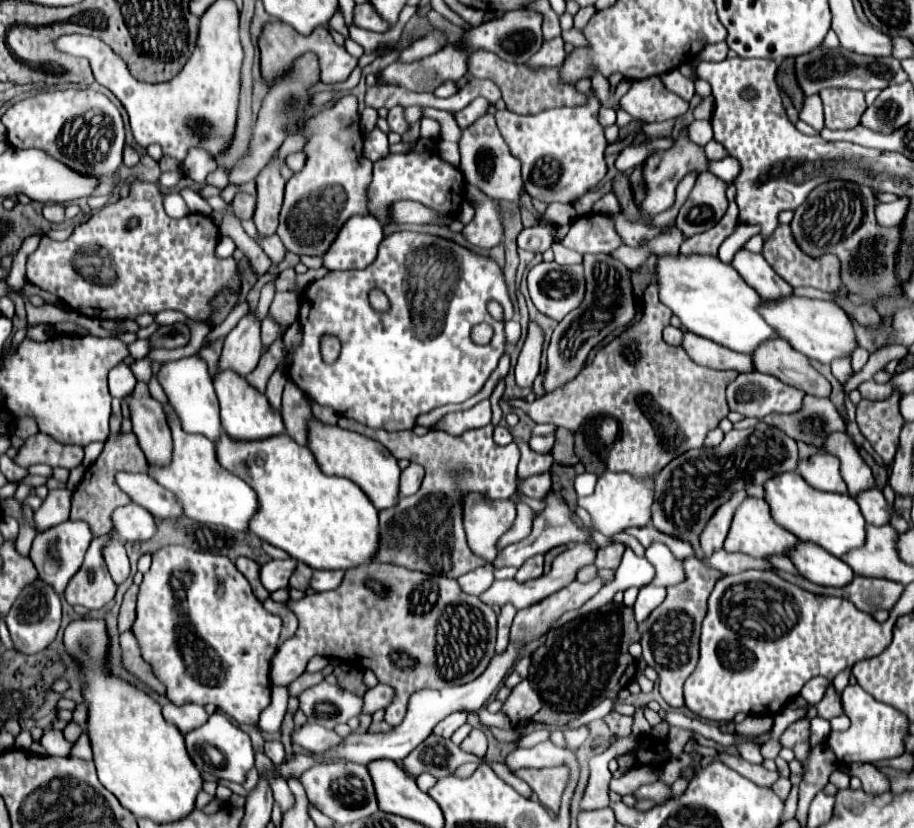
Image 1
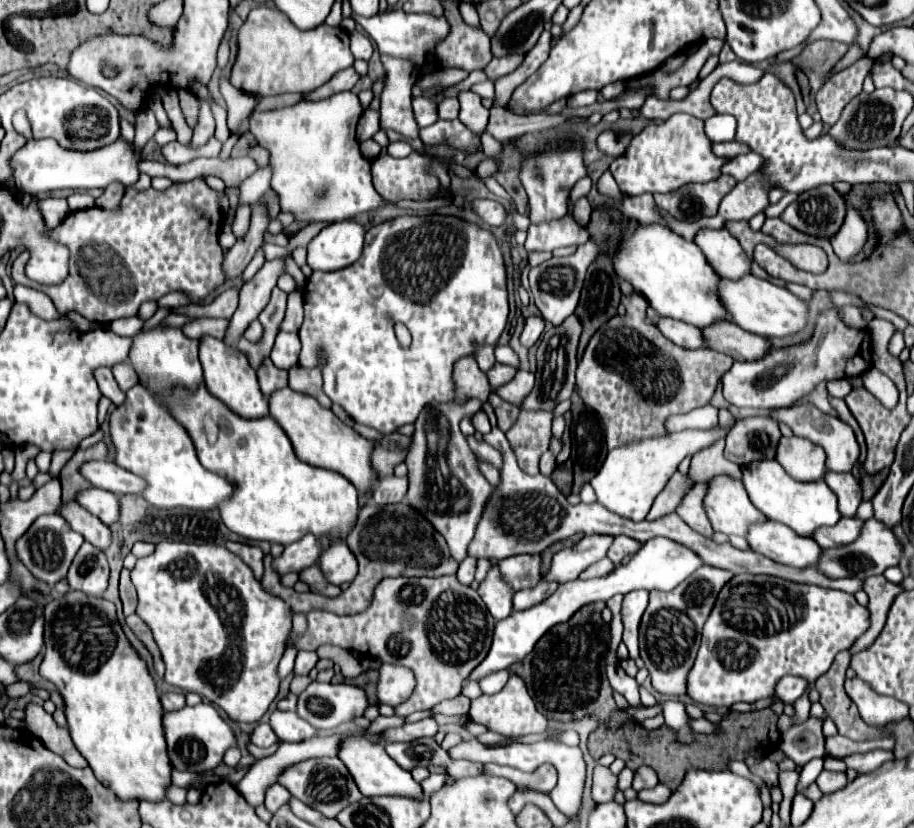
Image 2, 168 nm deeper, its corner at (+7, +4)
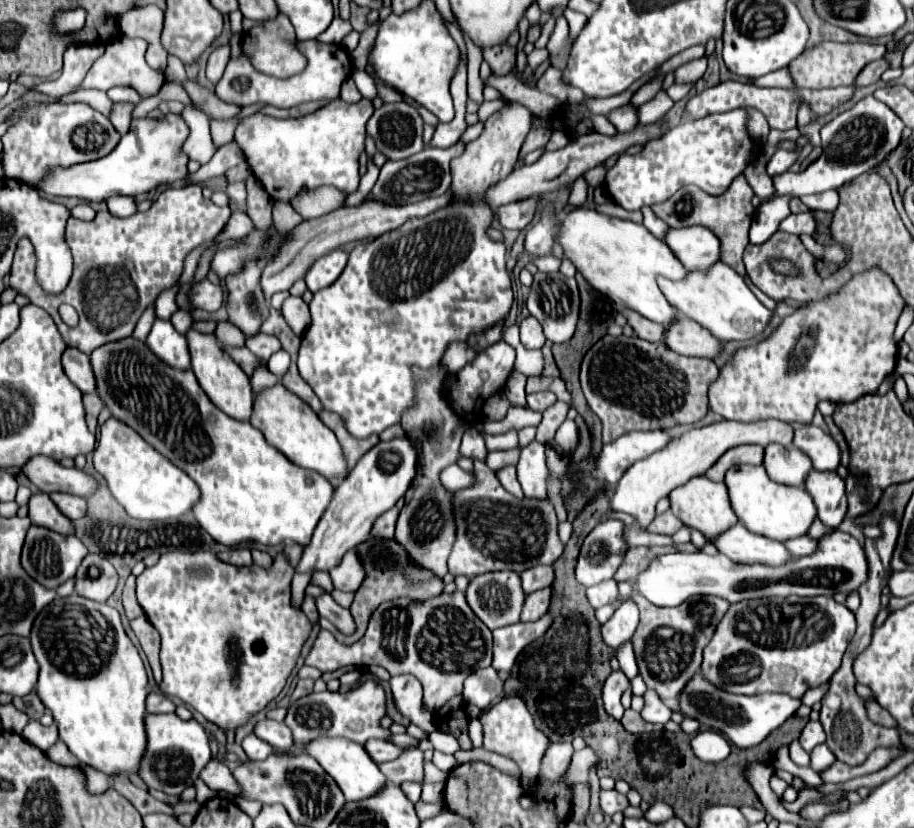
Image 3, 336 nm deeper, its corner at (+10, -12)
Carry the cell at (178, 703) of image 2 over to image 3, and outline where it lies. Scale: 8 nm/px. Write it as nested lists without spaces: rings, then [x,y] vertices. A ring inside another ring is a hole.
[[[150,692],[148,698],[146,698],[146,710],[152,712],[152,714],[162,714],[162,712],[174,712],[176,706],[162,692]]]

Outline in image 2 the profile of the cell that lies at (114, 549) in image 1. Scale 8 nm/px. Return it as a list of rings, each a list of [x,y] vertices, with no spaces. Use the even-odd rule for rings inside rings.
[[[63,504],[59,514],[63,514],[63,518],[71,524],[75,532],[83,534],[87,542],[95,544],[97,550],[107,552],[107,548],[111,546],[111,530],[97,516],[89,514],[79,504]]]

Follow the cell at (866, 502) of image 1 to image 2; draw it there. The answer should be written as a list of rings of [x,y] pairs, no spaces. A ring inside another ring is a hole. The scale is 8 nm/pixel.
[[[825,472],[825,482],[827,486],[837,494],[839,498],[839,508],[843,512],[843,516],[855,516],[859,504],[863,502],[863,494],[861,494],[861,486],[855,480],[853,474],[839,474],[839,472]]]

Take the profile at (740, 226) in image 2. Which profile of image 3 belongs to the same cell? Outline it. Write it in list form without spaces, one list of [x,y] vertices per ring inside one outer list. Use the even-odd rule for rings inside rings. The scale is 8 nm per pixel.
[[[738,176],[722,196],[704,194],[704,190],[700,190],[698,186],[682,186],[666,202],[652,206],[652,212],[658,218],[662,218],[670,228],[686,228],[686,226],[696,226],[696,224],[710,228],[722,242],[722,260],[730,264],[740,276],[744,276],[746,270],[742,262],[742,252],[748,246],[748,228],[754,214],[752,196],[754,196],[754,190],[746,182],[746,178]]]

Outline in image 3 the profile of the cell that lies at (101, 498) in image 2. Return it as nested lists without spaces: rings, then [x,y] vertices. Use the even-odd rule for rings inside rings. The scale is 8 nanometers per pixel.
[[[52,492],[50,498],[58,506],[58,510],[70,520],[74,520],[74,518],[84,514],[86,500],[80,498],[80,496],[72,496],[72,494],[64,494],[64,492]]]

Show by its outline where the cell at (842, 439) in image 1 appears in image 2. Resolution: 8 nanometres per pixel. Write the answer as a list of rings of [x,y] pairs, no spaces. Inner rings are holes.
[[[801,402],[795,404],[791,408],[781,408],[781,410],[773,410],[769,414],[773,420],[777,420],[779,424],[787,424],[795,436],[807,438],[813,444],[825,448],[827,452],[827,468],[833,472],[851,472],[853,466],[859,460],[859,444],[855,440],[855,434],[851,430],[849,424],[841,422],[839,418],[833,418],[829,414],[823,414],[819,408],[815,408],[811,402]]]

